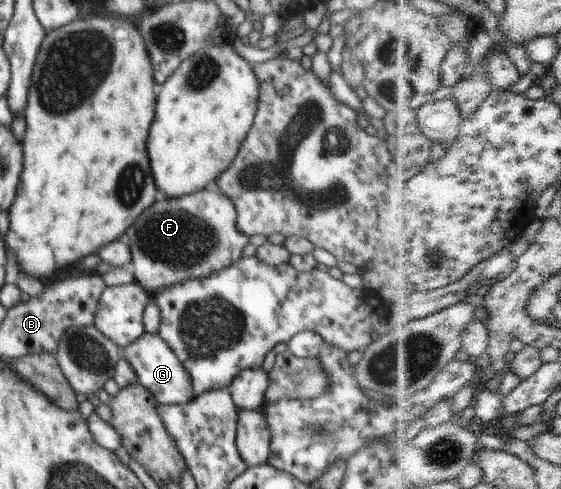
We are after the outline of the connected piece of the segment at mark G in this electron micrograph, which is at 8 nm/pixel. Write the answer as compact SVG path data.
M144 332L140 338L130 342L122 350L122 354L123 359L134 368L138 383L146 388L159 404L188 404L195 399L192 392L192 380L188 372L159 334Z

